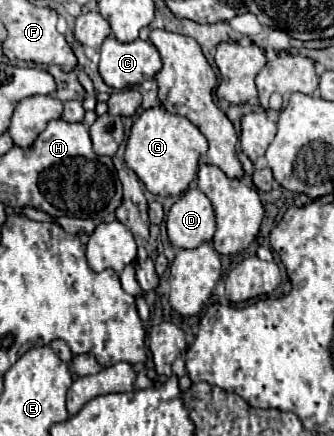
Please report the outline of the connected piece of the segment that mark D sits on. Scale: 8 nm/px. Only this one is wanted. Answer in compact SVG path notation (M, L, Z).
M199 189L185 191L175 201L175 205L167 215L167 233L169 233L169 241L179 249L195 249L201 243L209 243L215 233L215 213L211 201Z

